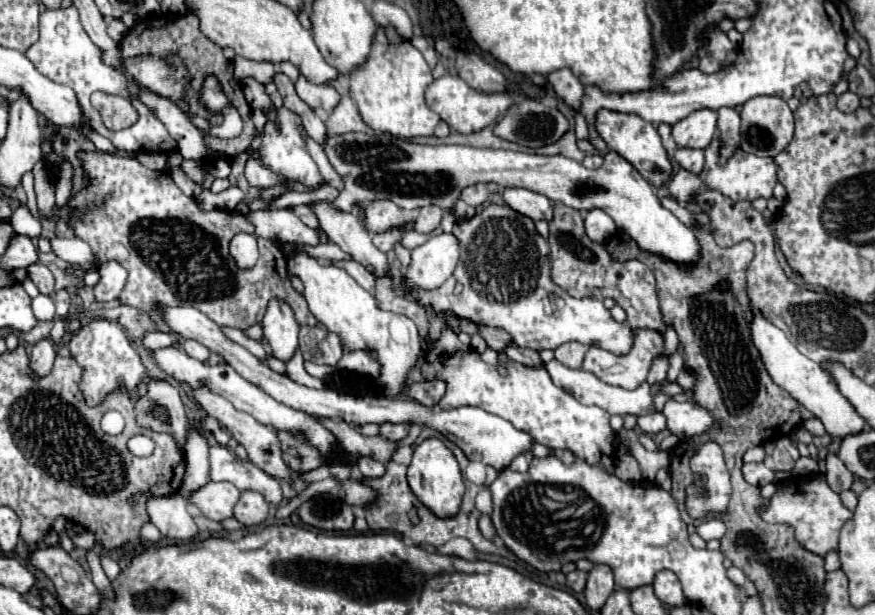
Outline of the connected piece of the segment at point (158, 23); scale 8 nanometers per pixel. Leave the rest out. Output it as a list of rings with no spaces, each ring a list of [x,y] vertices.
[[[187,13],[187,15],[181,15],[181,17],[175,17],[175,19],[169,19],[169,17],[163,17],[163,15],[155,15],[155,17],[147,17],[147,19],[141,19],[137,21],[131,31],[125,33],[123,41],[121,41],[121,53],[125,57],[135,57],[135,55],[141,55],[141,53],[153,53],[153,55],[171,55],[171,53],[179,53],[185,67],[189,69],[193,81],[191,81],[191,95],[195,97],[195,101],[199,101],[199,93],[201,93],[201,85],[205,83],[205,77],[217,77],[217,81],[221,81],[221,87],[225,89],[225,95],[229,97],[229,101],[235,105],[235,109],[239,111],[239,115],[243,117],[245,121],[245,127],[243,127],[243,135],[235,137],[235,139],[213,139],[213,137],[205,137],[205,141],[215,149],[215,151],[221,151],[225,155],[231,155],[231,157],[237,157],[239,153],[243,153],[251,141],[255,139],[255,125],[251,121],[251,107],[249,103],[245,101],[245,95],[243,95],[243,83],[235,81],[233,77],[233,67],[231,63],[225,59],[223,55],[223,49],[209,41],[201,29],[199,29],[199,21],[197,21],[197,15],[193,13]]]

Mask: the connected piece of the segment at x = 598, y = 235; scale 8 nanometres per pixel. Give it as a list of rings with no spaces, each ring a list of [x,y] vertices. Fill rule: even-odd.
[[[591,209],[585,215],[585,229],[593,241],[605,243],[615,233],[617,225],[603,209]]]

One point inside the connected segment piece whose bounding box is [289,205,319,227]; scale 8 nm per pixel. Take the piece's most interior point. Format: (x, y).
(304, 212)

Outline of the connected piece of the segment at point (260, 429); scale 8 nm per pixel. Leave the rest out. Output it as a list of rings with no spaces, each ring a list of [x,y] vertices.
[[[205,385],[195,389],[193,391],[193,397],[197,399],[197,403],[207,411],[207,415],[213,415],[237,441],[239,445],[243,445],[247,449],[247,455],[249,455],[249,461],[253,465],[257,465],[259,469],[263,469],[267,475],[275,477],[275,479],[281,479],[285,483],[291,483],[291,475],[293,475],[293,469],[289,469],[289,465],[285,465],[283,457],[281,457],[281,445],[277,441],[277,433],[273,429],[269,429],[267,425],[261,425],[257,423],[249,413],[243,413],[243,411],[237,411],[227,399],[223,399],[221,395],[215,395],[211,393]]]

